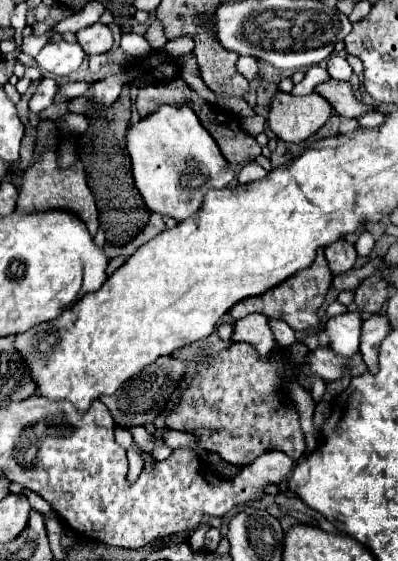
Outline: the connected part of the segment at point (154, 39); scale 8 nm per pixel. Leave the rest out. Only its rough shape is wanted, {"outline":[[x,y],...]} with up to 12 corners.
{"outline":[[155,22],[147,28],[143,38],[153,50],[165,44],[161,34],[161,22]]}

